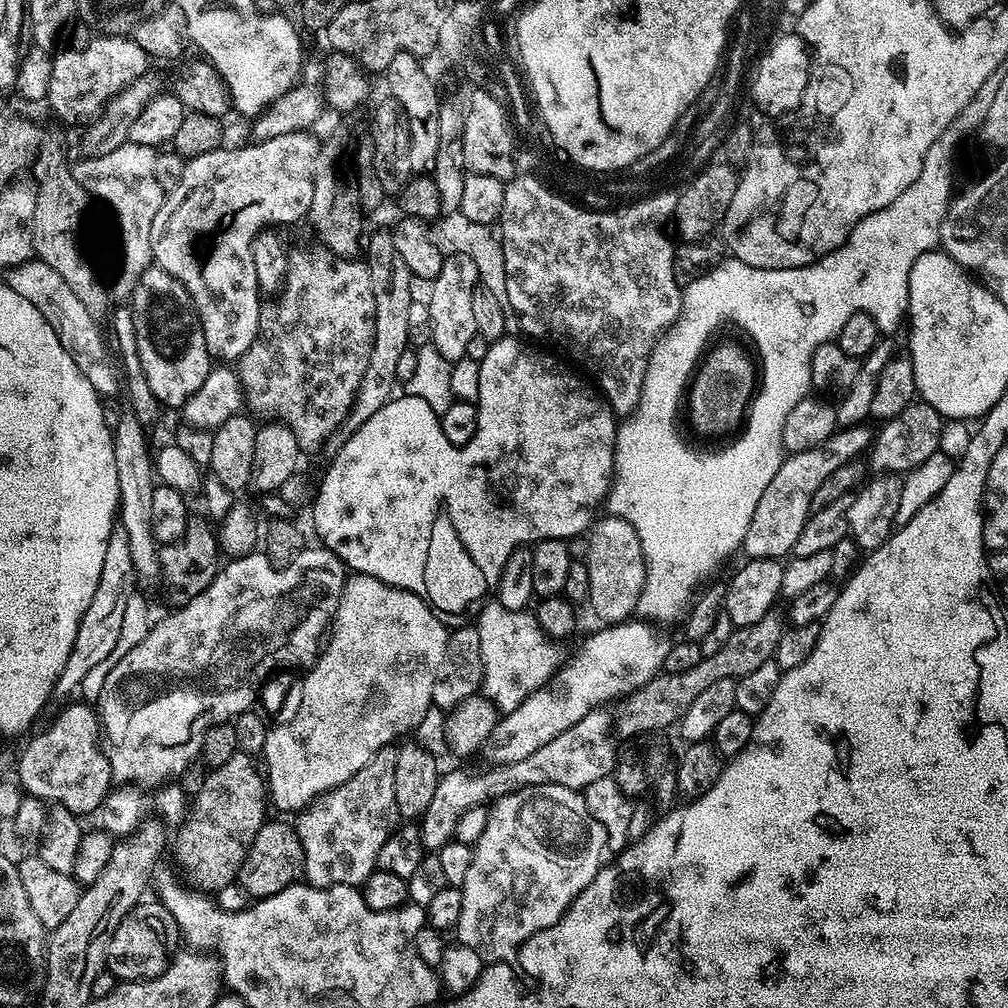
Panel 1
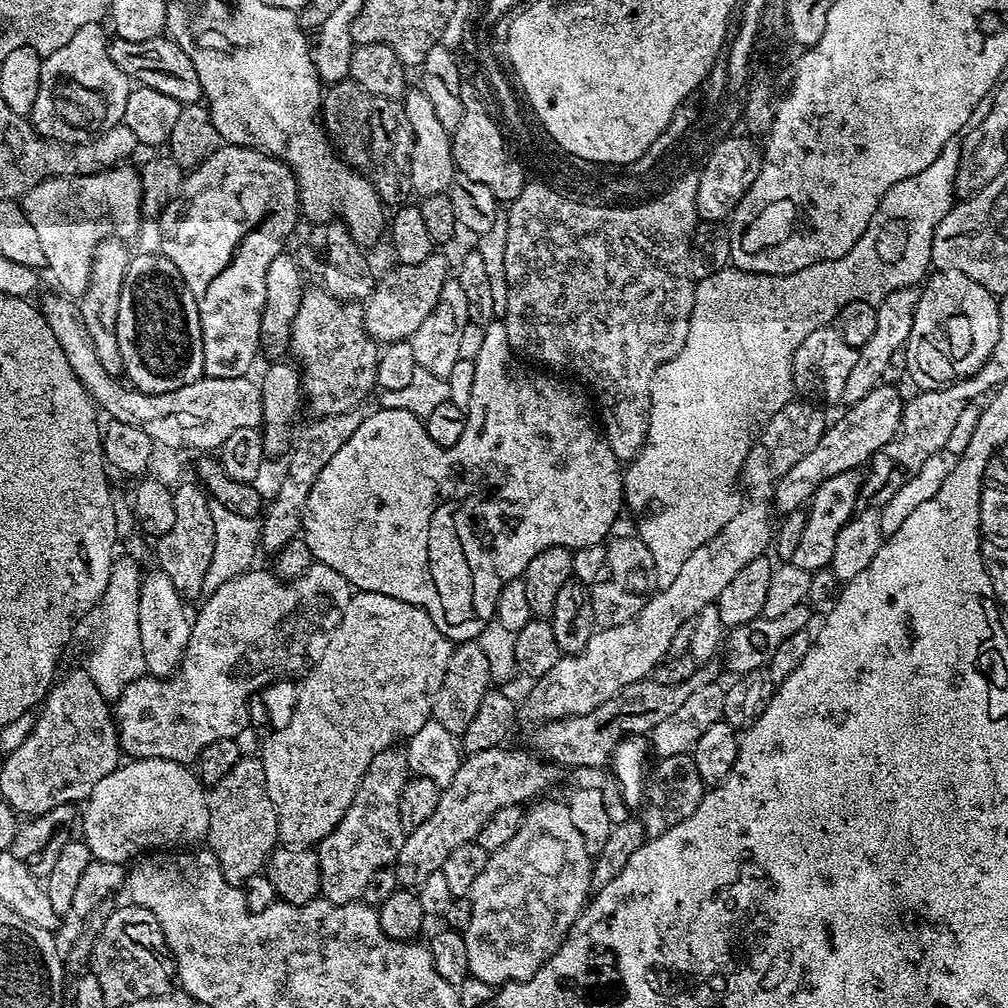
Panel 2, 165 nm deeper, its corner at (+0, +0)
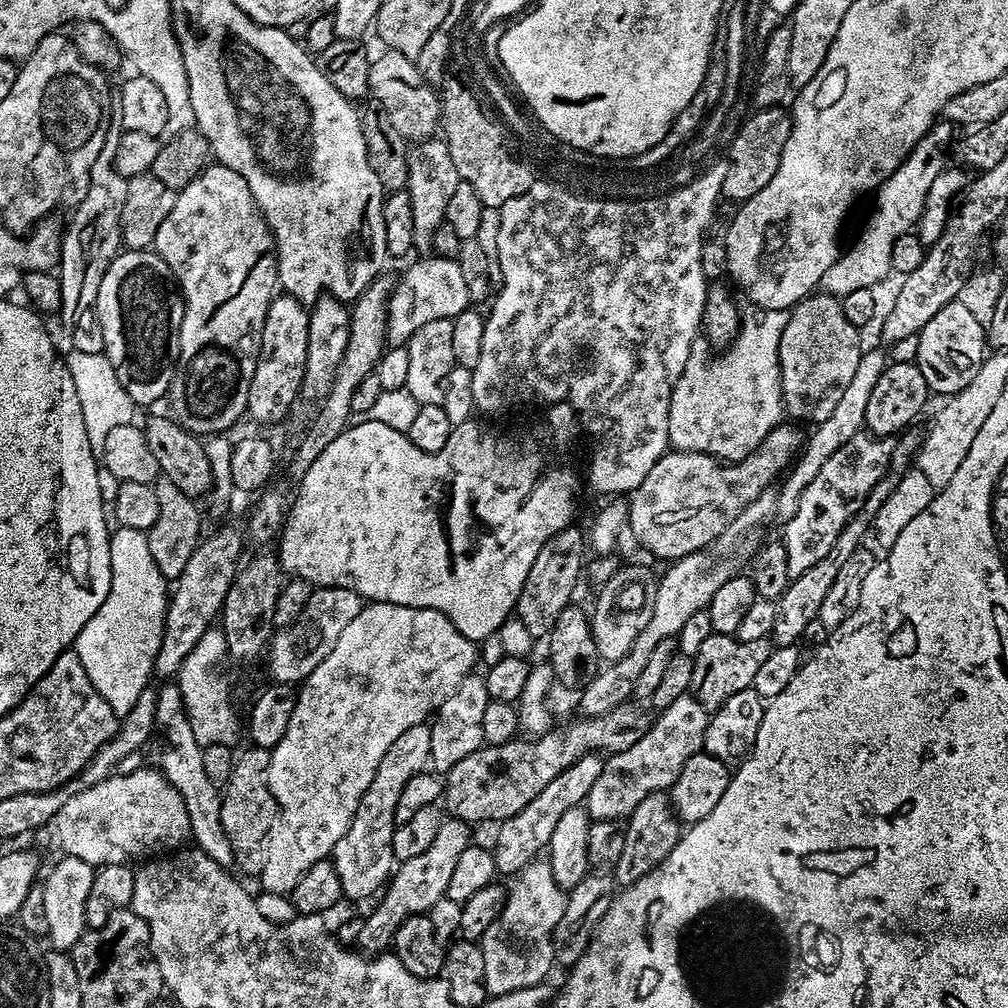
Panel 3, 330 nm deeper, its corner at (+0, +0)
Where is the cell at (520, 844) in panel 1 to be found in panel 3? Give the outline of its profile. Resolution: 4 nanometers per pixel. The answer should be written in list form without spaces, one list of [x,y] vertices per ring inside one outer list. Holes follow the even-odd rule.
[[[547,859],[533,860],[511,884],[504,898],[502,914],[490,922],[490,930],[486,930],[478,941],[486,966],[484,981],[489,997],[543,984],[549,979],[548,971],[554,968],[556,954],[552,935],[568,905],[565,889],[554,878]]]

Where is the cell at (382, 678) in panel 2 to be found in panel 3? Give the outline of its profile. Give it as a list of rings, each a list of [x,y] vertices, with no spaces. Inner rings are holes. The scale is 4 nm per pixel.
[[[372,602],[361,610],[358,618],[351,620],[350,626],[346,626],[346,630],[342,630],[338,642],[334,642],[334,650],[330,654],[326,654],[326,658],[322,662],[318,662],[318,666],[314,666],[311,674],[299,685],[294,715],[290,717],[290,726],[286,730],[286,734],[282,734],[282,742],[278,742],[278,746],[274,746],[270,750],[272,757],[268,767],[268,785],[274,794],[279,812],[276,825],[270,830],[268,842],[264,845],[264,869],[258,877],[258,883],[261,884],[259,887],[263,891],[278,895],[290,894],[294,890],[298,878],[302,878],[302,874],[306,874],[306,870],[310,870],[310,866],[314,866],[314,862],[331,857],[338,838],[342,838],[342,834],[346,834],[348,823],[352,821],[352,815],[358,810],[358,802],[362,798],[362,794],[366,794],[370,782],[374,782],[378,762],[382,762],[386,750],[390,750],[390,746],[394,746],[395,740],[404,731],[410,730],[410,726],[425,723],[437,712],[442,706],[442,702],[446,702],[446,698],[450,698],[450,694],[454,694],[454,690],[458,690],[458,682],[462,682],[462,678],[473,675],[475,668],[472,667],[475,666],[476,660],[478,664],[477,645],[466,639],[456,629],[454,622],[450,622],[450,618],[446,618],[446,614],[442,614],[438,610]]]

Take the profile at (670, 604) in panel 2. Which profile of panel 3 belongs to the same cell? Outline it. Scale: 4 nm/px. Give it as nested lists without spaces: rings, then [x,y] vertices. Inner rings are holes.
[[[872,348],[869,352],[867,349],[861,355],[858,370],[854,370],[854,378],[846,385],[846,390],[842,393],[841,400],[834,406],[830,418],[826,418],[811,429],[812,436],[810,432],[798,459],[791,465],[790,471],[787,473],[788,478],[786,476],[783,479],[784,485],[782,482],[776,492],[776,516],[781,521],[787,522],[792,517],[802,498],[802,490],[806,490],[806,486],[810,486],[810,482],[814,480],[818,470],[822,470],[822,462],[826,462],[826,458],[830,458],[830,454],[834,454],[834,450],[846,446],[846,442],[850,442],[850,438],[854,438],[854,434],[858,434],[864,428],[866,406],[870,403],[870,394],[874,390],[874,385],[878,383],[878,378],[882,378],[884,369],[890,363],[885,349],[880,348]]]

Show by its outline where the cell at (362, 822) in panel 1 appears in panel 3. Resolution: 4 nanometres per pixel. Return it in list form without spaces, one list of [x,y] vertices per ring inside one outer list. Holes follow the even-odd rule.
[[[427,723],[410,726],[410,730],[404,731],[395,740],[394,746],[386,750],[382,762],[378,762],[374,782],[370,782],[366,794],[362,794],[346,834],[338,838],[330,859],[338,870],[338,882],[342,882],[342,893],[347,899],[348,896],[352,900],[364,900],[372,895],[375,897],[387,885],[394,871],[392,839],[397,825],[395,807],[407,783],[429,767],[431,733],[432,729]]]

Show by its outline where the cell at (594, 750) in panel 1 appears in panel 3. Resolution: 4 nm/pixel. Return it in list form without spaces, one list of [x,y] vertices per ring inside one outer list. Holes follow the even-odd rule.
[[[445,819],[444,824],[438,826],[438,835],[434,837],[433,844],[425,852],[409,860],[399,861],[398,867],[393,871],[379,897],[380,905],[377,906],[376,912],[366,916],[362,934],[358,934],[355,941],[365,953],[379,954],[385,951],[396,936],[398,926],[402,926],[406,918],[431,913],[434,902],[447,897],[454,866],[462,855],[462,850],[466,850],[470,843],[468,828],[469,825],[465,821]]]

